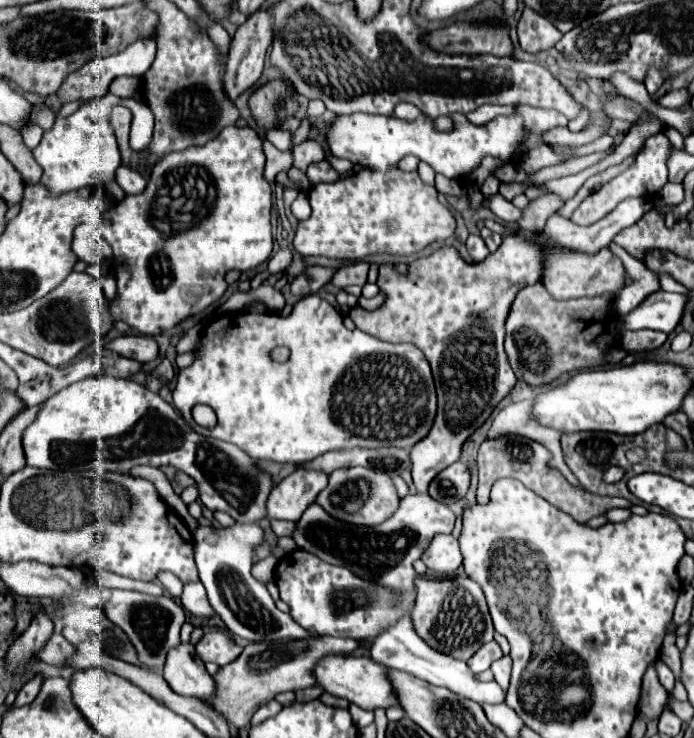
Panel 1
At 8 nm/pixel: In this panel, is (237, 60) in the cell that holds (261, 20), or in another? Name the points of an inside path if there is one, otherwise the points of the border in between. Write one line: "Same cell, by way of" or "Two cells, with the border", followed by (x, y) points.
Same cell, by way of (254, 18)

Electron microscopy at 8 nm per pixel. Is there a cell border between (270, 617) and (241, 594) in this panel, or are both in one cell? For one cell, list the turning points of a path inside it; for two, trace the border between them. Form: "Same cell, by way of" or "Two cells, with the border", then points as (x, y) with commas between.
Same cell, by way of (253, 613)

